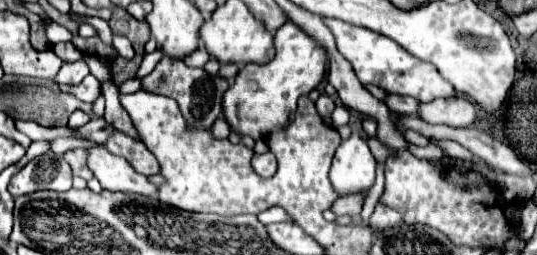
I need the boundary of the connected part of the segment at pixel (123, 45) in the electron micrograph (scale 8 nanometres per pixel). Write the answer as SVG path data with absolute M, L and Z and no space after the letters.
M115 36L115 38L113 38L113 46L115 46L117 54L119 54L119 56L123 56L123 58L127 58L127 60L131 60L131 58L135 56L135 50L133 50L133 46L129 44L129 40L127 40L127 38Z

